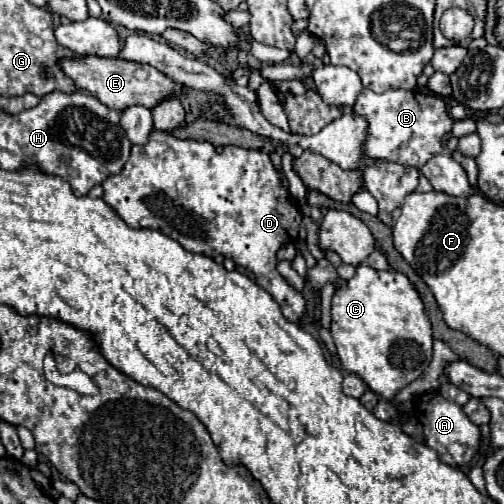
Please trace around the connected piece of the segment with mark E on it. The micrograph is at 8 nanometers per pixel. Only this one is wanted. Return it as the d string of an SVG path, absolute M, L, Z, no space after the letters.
M76 56L76 58L62 58L60 62L62 72L74 80L74 84L96 96L104 106L122 110L128 108L130 104L142 104L146 108L152 108L154 104L162 102L164 98L178 94L182 90L180 84L172 82L168 76L158 72L156 68L148 64L138 64L138 62L128 62L120 58L102 58L102 56Z

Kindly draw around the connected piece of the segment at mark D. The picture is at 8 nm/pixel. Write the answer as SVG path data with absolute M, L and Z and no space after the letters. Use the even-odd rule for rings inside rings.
M152 130L150 138L142 146L132 146L130 158L118 174L108 176L102 182L104 202L130 226L130 228L154 228L180 242L182 248L194 254L204 254L214 258L224 254L234 260L236 266L244 266L254 272L258 284L266 288L270 296L280 304L282 314L288 320L298 322L304 314L306 302L278 272L276 272L276 252L284 242L296 240L302 212L296 208L296 202L288 190L288 180L284 170L278 170L266 152L246 150L238 146L226 146L224 152L216 152L210 142L180 140L168 132ZM186 178L190 182L190 196L182 196L178 190L178 180Z

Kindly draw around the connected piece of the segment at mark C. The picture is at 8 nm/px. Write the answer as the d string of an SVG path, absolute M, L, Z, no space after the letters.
M360 264L354 278L348 280L344 290L338 290L332 298L332 328L330 334L336 342L336 350L342 368L360 376L366 386L378 396L392 400L404 386L414 382L432 360L432 326L424 310L424 302L410 280L396 270L378 272L366 264Z

